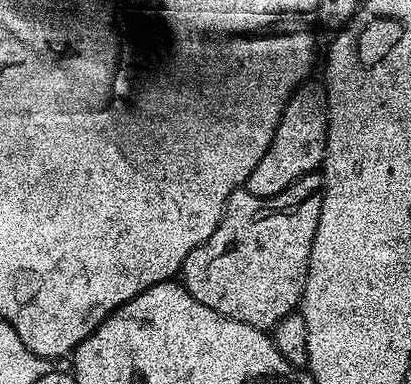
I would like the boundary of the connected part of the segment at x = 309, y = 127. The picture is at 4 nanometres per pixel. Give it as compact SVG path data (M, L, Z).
M306 81L290 95L283 113L279 117L279 125L275 129L275 137L271 137L271 145L259 165L251 169L251 177L247 177L244 190L250 191L255 197L270 199L283 189L287 189L295 181L299 181L305 175L314 174L325 162L325 146L329 140L329 96L326 95L324 86L320 82Z

